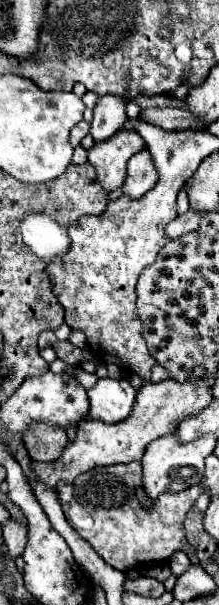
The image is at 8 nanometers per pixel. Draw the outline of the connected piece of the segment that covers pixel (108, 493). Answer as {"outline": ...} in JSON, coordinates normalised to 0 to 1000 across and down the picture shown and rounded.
{"outline":[[[639,764],[429,774],[347,787],[329,800],[265,797],[256,813],[320,869],[530,942],[594,942],[648,932],[740,929],[795,912],[831,909],[849,916],[895,912],[840,886],[840,853],[895,830],[913,803],[858,807],[822,817],[749,817],[703,830],[694,846],[648,843],[621,810],[648,807],[648,774]]]}

